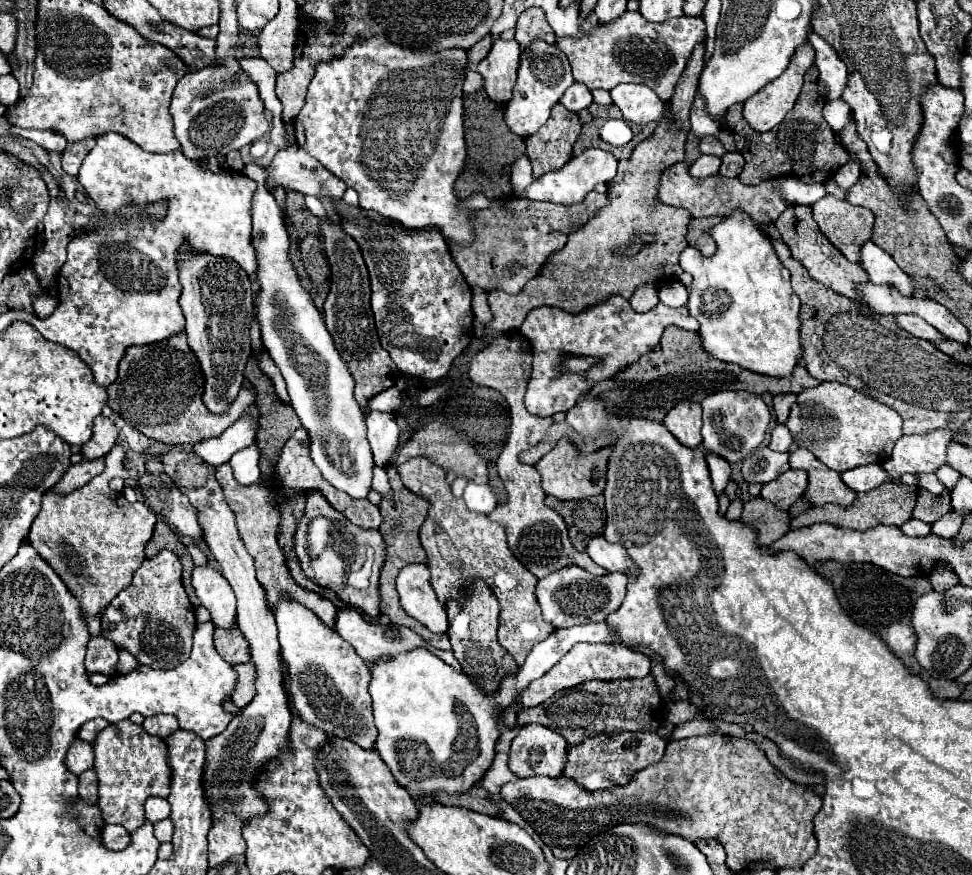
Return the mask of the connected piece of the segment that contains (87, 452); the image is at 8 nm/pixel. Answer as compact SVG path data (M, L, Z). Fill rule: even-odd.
M99 416L95 418L95 424L93 424L93 436L89 442L85 442L81 446L81 454L85 460L93 460L93 458L99 458L99 456L105 456L113 444L117 442L117 436L119 436L119 430L117 426L105 418L105 416Z

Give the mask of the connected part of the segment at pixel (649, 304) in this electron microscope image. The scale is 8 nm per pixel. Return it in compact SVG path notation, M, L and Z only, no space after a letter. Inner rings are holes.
M641 286L633 298L631 298L631 306L635 312L647 312L651 310L655 304L659 302L659 296L657 296L657 286Z

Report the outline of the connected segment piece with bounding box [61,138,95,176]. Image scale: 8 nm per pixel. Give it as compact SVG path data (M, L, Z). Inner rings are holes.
M87 138L83 142L73 142L73 144L67 144L67 148L63 150L63 158L61 158L61 164L63 164L63 170L71 176L77 176L79 168L81 168L81 162L83 158L91 152L91 148L95 146L95 138Z

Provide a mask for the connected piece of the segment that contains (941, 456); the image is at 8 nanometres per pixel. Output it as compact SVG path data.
M935 430L923 436L901 436L893 448L893 454L883 462L883 468L893 480L905 472L935 472L941 464L945 464L945 450L951 436L953 430Z

